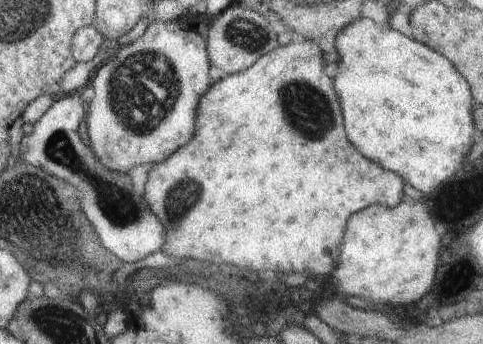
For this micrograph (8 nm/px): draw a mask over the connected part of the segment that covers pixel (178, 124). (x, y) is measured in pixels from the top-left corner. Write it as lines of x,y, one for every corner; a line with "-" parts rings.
191,17
187,19
171,20
171,21
157,21
149,25
142,36
139,36
135,41
122,46
119,49
118,55
103,67
99,68
92,80
92,87
94,89
94,97
88,105
86,116
86,125
88,127
88,137
90,139
90,149
94,151
95,157
101,163
120,174
126,174
135,167
135,165
143,165
143,163
150,163
155,165
165,161
167,157
171,157
179,147
187,145
191,141
191,135
195,133
195,113
197,113
197,105
201,101
201,97
209,92
211,87
211,60
208,49
209,41
209,23
213,19
210,17

